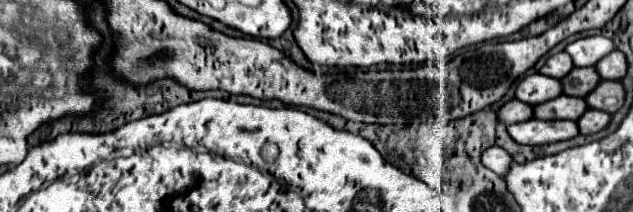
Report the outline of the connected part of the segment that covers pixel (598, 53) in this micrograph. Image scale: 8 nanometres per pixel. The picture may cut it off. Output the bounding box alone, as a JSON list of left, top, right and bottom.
[565,36,615,66]

